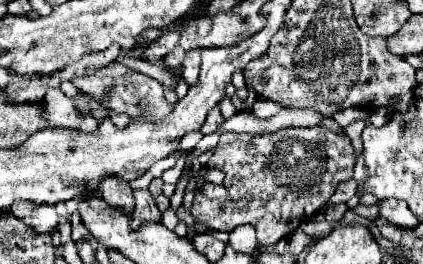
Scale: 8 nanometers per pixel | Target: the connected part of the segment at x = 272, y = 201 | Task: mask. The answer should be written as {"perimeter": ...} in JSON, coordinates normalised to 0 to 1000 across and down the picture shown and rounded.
{"perimeter":[[[671,481],[652,504],[629,511],[591,511],[591,504],[525,504],[520,534],[506,564],[487,633],[511,633],[534,655],[530,708],[539,723],[539,754],[492,761],[468,731],[482,678],[468,678],[463,746],[454,777],[454,822],[468,852],[487,852],[515,875],[544,883],[558,852],[591,845],[605,867],[605,898],[615,928],[652,928],[667,898],[686,890],[719,837],[738,830],[747,807],[766,792],[766,777],[790,739],[794,708],[823,678],[832,678],[832,640],[842,617],[837,557],[818,504],[790,504],[771,481]]]}

